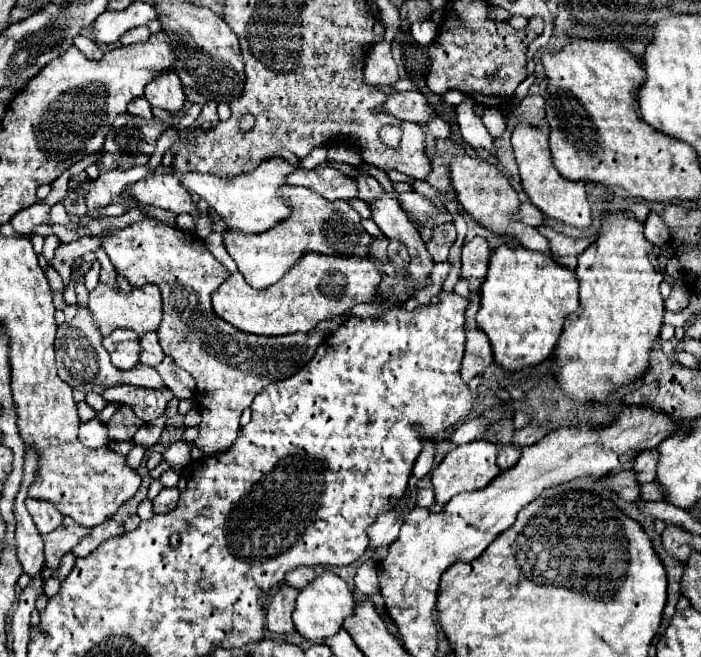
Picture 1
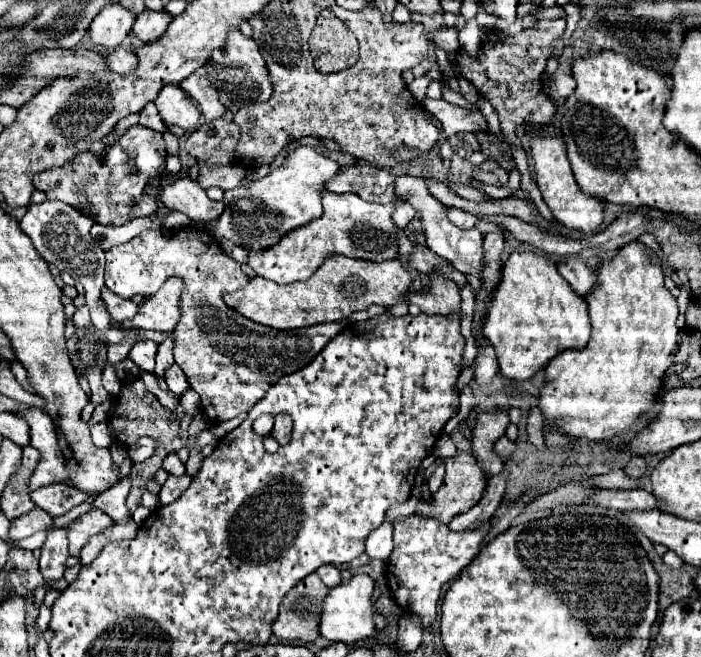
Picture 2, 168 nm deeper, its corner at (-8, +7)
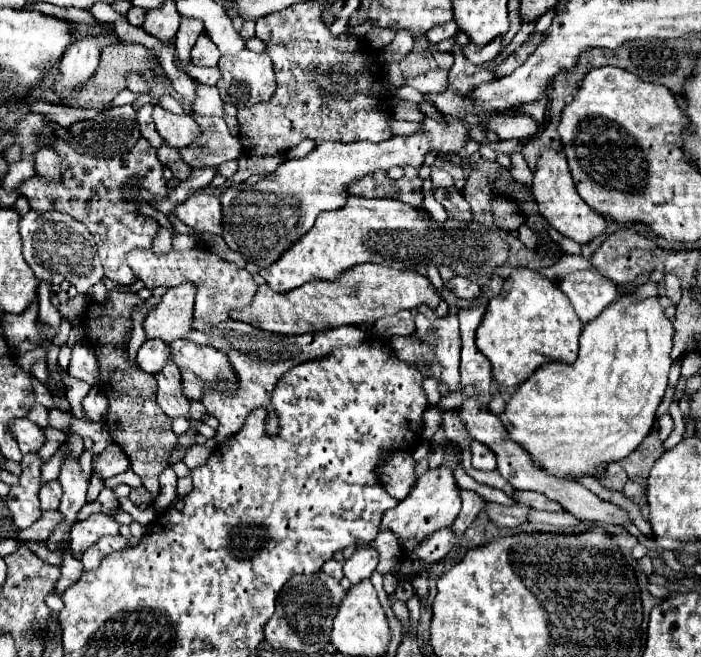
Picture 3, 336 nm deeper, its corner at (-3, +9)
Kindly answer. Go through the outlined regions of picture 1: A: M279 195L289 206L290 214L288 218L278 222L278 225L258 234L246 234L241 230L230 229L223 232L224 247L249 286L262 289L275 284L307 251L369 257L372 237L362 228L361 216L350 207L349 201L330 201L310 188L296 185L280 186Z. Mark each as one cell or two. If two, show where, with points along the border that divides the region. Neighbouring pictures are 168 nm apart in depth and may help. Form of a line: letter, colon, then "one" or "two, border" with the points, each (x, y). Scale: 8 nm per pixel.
A: one

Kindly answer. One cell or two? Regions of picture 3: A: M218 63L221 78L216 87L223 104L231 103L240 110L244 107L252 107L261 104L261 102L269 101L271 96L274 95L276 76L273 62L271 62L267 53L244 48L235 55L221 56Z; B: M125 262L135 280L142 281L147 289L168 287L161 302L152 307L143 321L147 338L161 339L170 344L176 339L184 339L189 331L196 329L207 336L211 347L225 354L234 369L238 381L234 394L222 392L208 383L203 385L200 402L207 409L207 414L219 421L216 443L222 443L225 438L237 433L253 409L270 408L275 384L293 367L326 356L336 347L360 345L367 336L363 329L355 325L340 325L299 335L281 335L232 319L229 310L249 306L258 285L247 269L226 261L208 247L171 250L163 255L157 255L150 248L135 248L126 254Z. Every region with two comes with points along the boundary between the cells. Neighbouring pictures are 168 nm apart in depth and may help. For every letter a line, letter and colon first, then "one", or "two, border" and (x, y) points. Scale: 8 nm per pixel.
A: one
B: two, border (168, 287), (189, 281), (196, 288), (190, 320), (192, 328)

